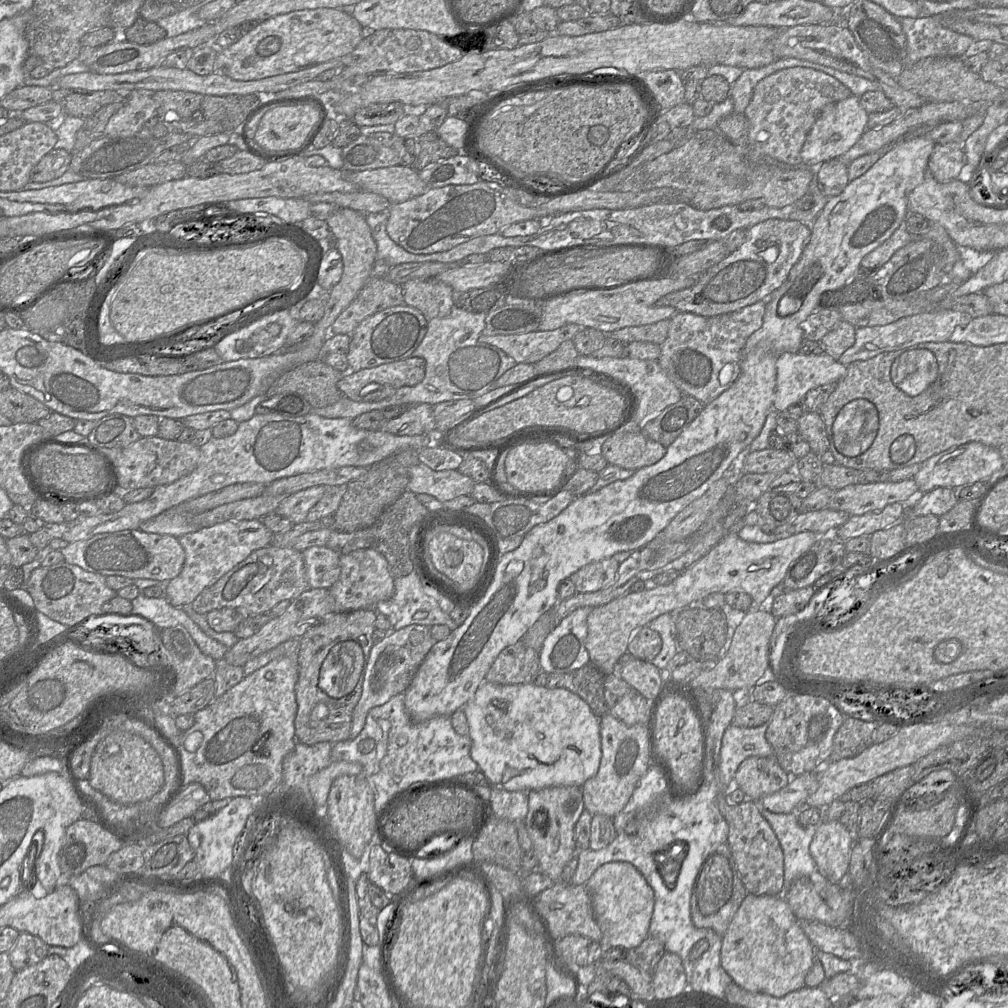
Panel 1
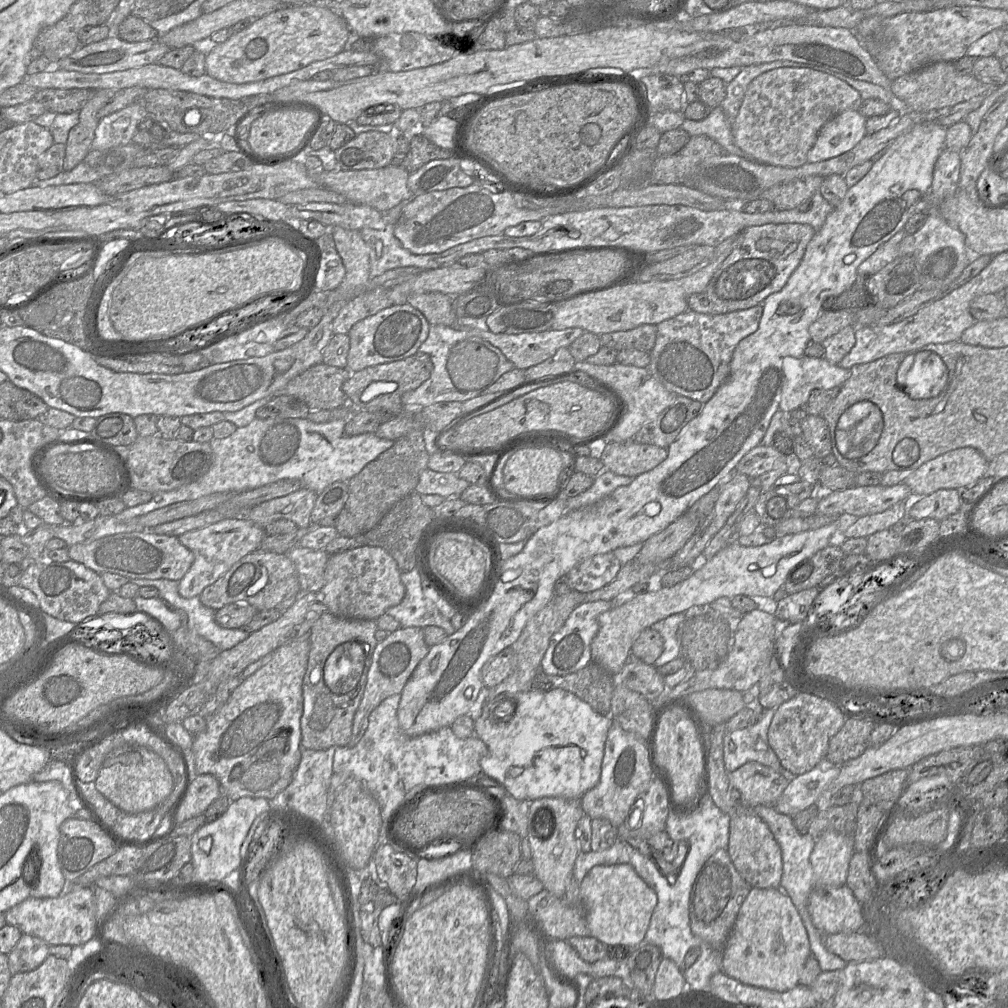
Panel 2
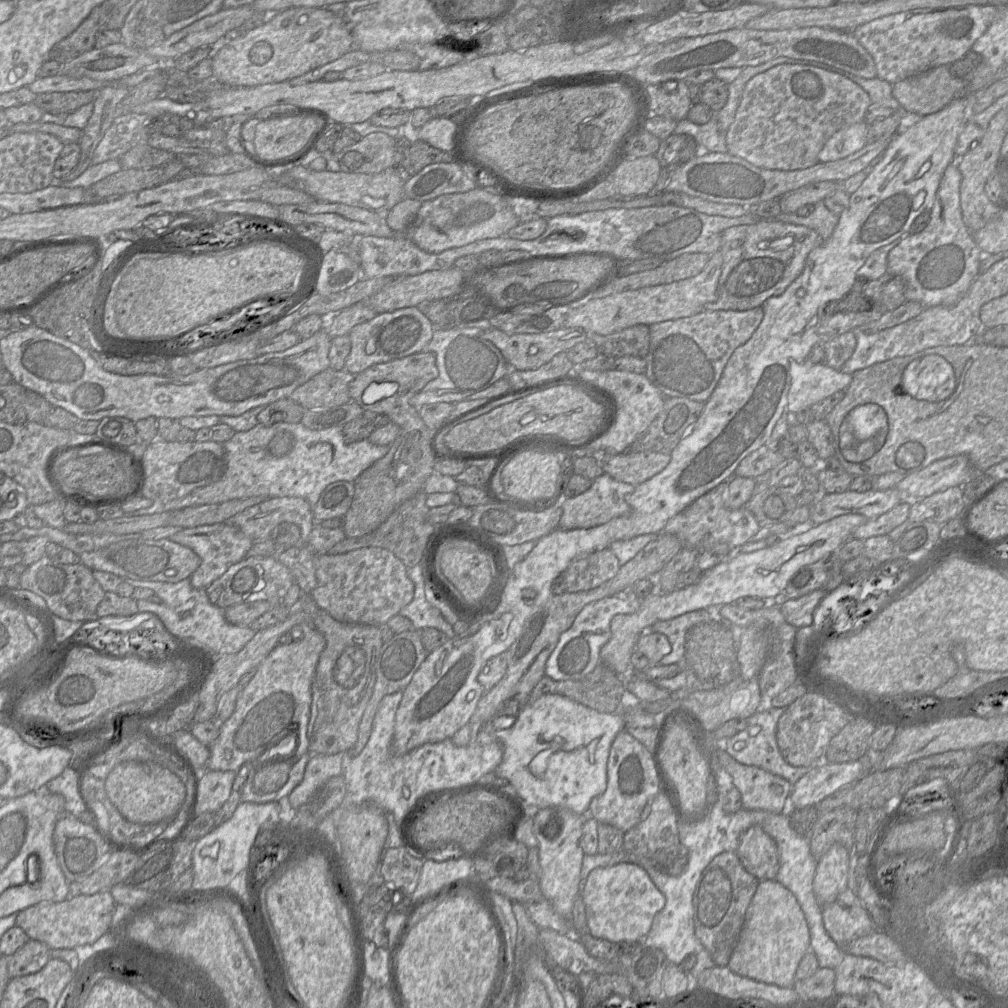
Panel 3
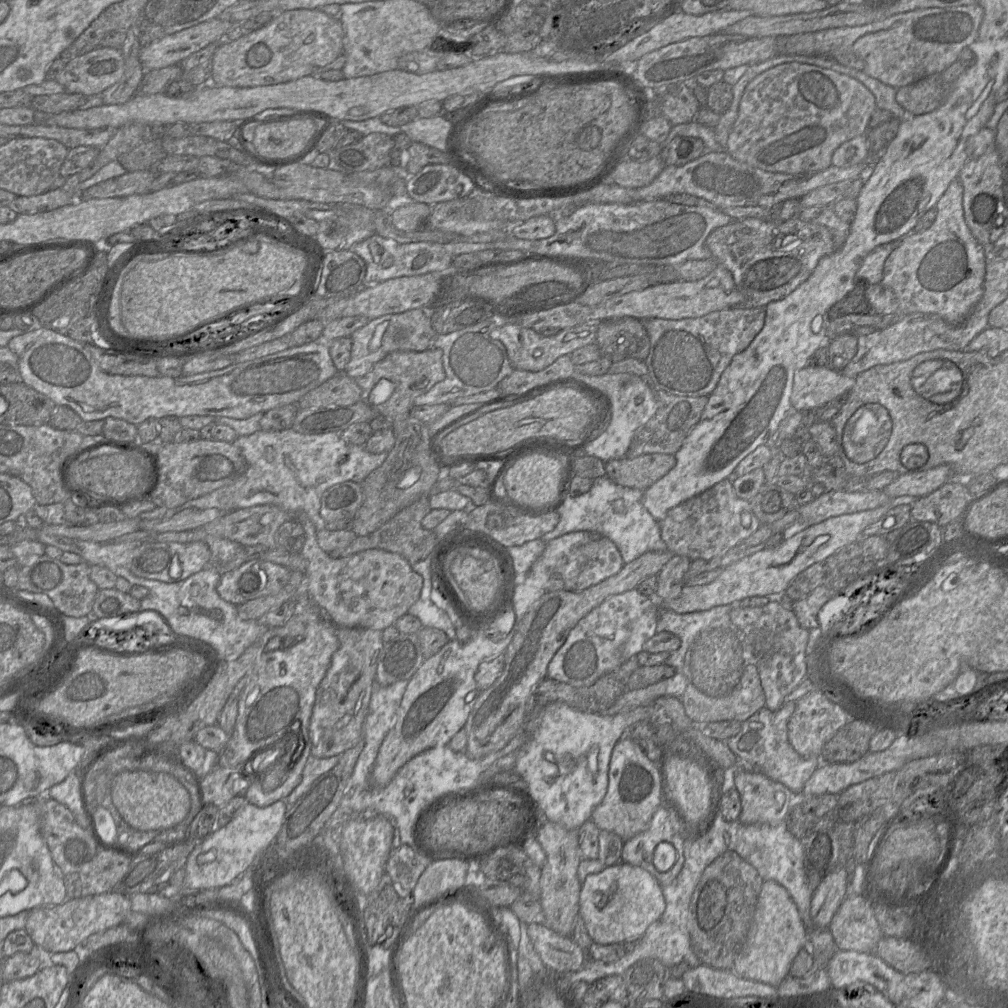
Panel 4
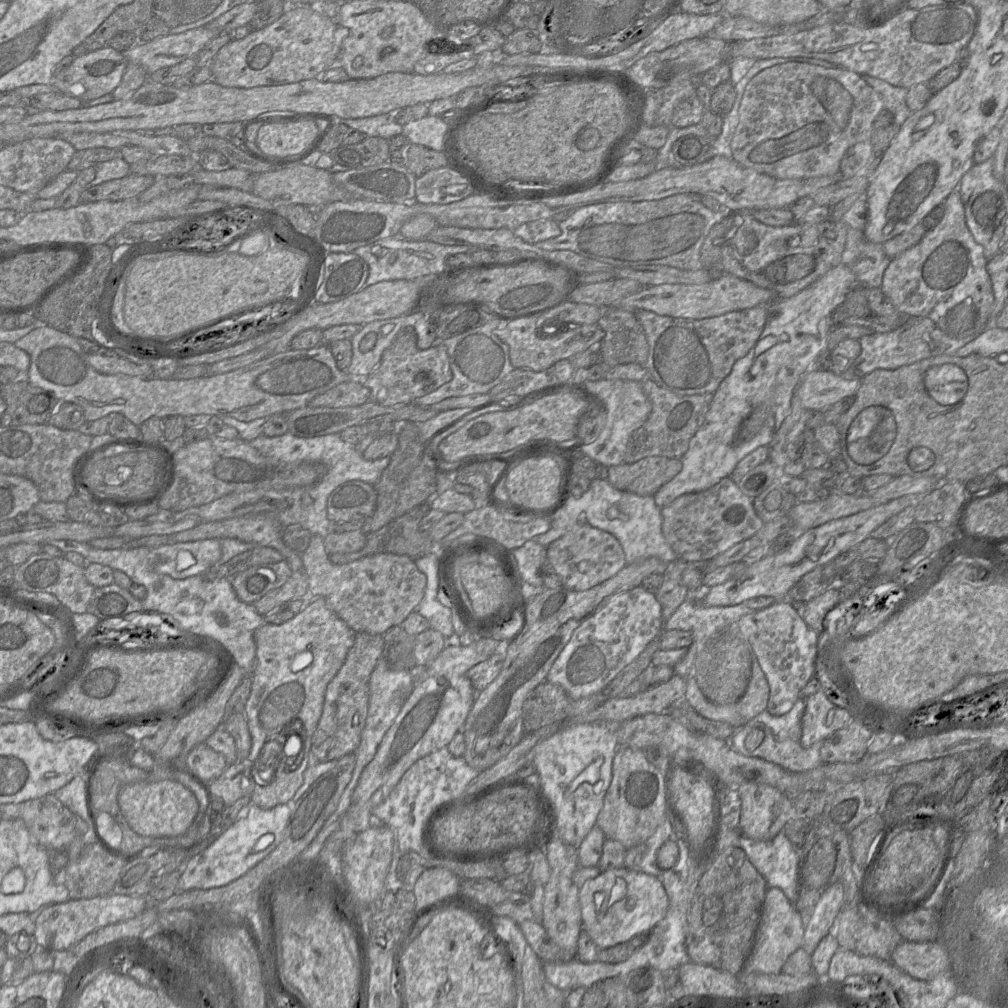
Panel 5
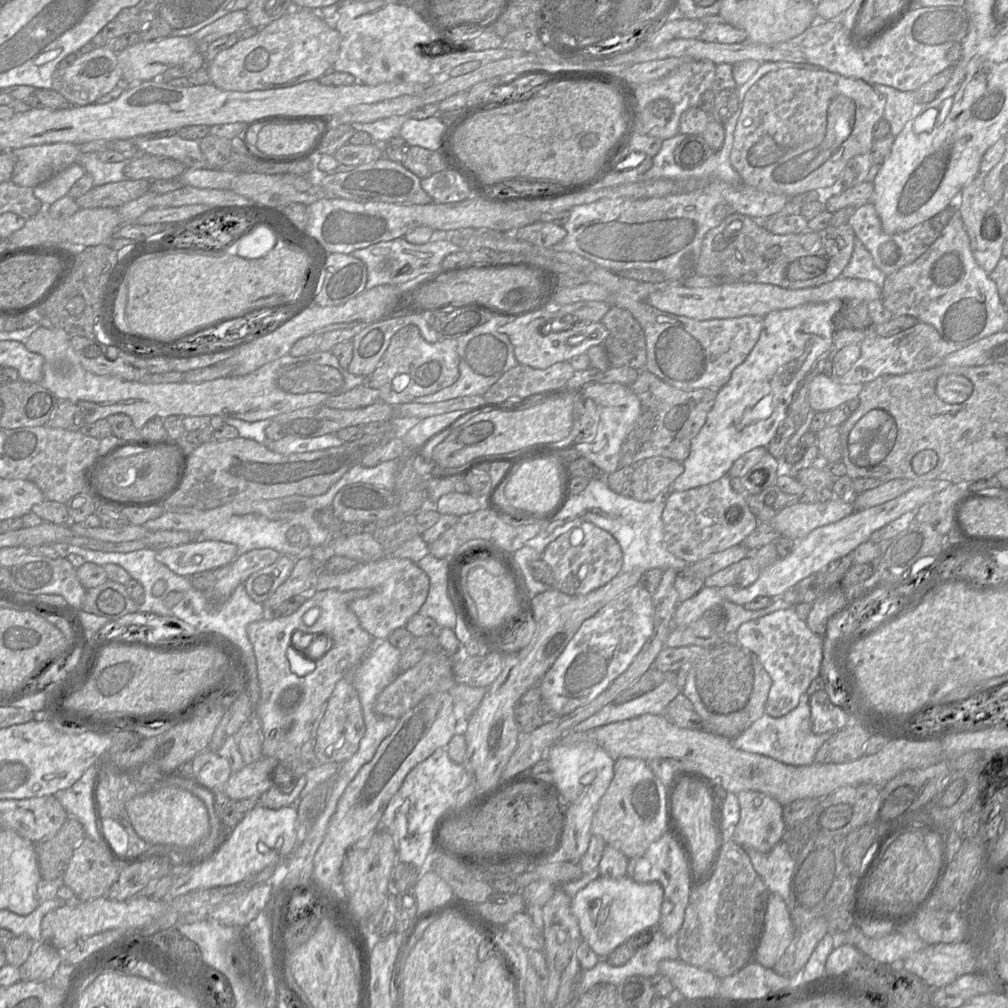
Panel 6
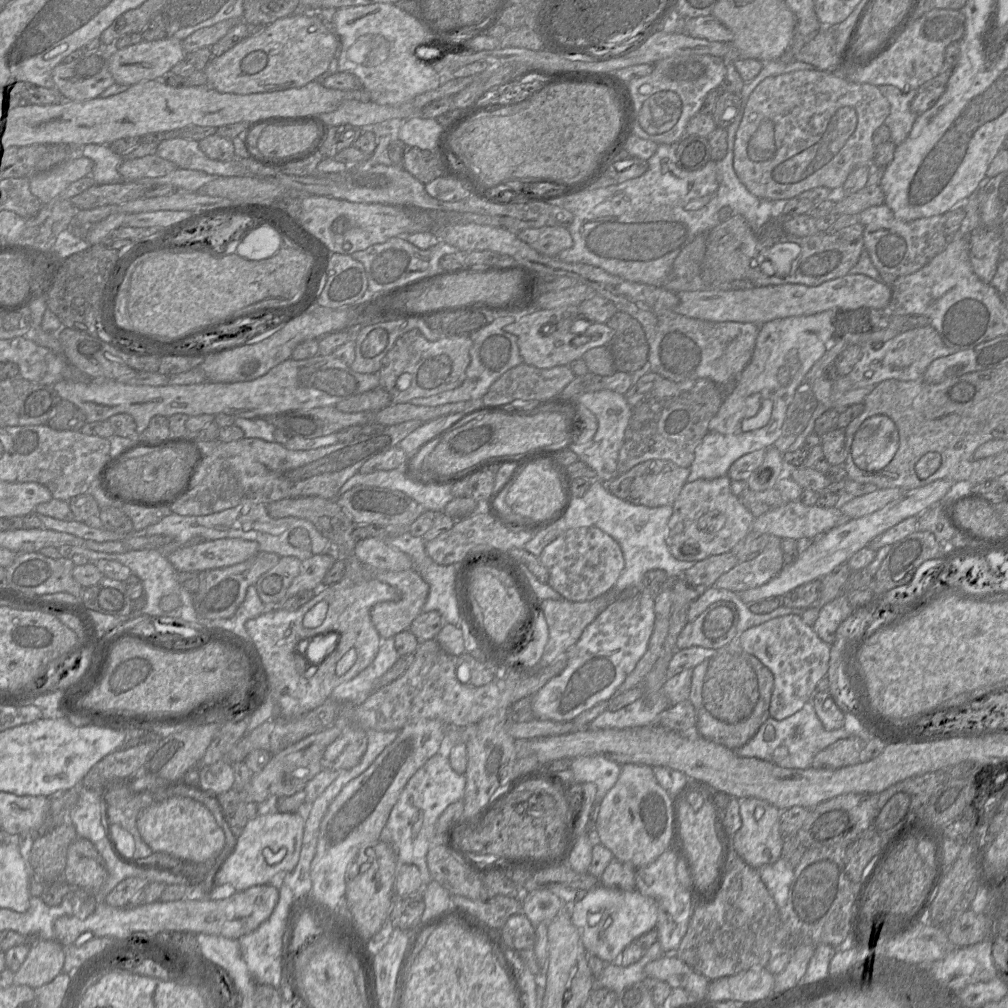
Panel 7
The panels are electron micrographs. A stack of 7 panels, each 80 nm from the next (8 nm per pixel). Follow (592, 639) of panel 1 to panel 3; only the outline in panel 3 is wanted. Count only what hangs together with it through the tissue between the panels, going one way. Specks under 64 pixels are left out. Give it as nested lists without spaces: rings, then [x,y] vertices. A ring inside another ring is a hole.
[[[845,514],[832,520],[814,525],[810,530],[791,536],[765,549],[754,552],[736,552],[712,569],[704,571],[697,584],[671,593],[659,590],[642,600],[639,610],[632,614],[615,615],[610,623],[611,637],[600,650],[600,661],[618,675],[631,673],[630,658],[636,650],[637,641],[643,631],[655,623],[670,620],[685,613],[733,604],[742,597],[775,599],[786,588],[790,579],[804,566],[813,564],[824,555],[837,552],[840,546],[853,537],[853,531],[868,519],[860,514]]]

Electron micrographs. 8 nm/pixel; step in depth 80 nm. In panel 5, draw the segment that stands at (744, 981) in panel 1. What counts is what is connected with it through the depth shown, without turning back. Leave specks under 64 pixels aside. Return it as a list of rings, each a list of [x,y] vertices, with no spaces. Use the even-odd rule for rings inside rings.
[[[768,887],[762,904],[758,928],[755,933],[753,947],[746,958],[743,972],[762,974],[778,974],[788,957],[802,947],[806,919],[795,905],[777,887]]]

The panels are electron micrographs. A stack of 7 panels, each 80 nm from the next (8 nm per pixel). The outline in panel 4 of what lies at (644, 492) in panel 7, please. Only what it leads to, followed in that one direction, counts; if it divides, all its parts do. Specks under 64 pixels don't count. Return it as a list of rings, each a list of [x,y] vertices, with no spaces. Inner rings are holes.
[[[653,453],[609,460],[605,462],[605,470],[615,483],[644,491],[665,476],[675,464],[674,455]]]

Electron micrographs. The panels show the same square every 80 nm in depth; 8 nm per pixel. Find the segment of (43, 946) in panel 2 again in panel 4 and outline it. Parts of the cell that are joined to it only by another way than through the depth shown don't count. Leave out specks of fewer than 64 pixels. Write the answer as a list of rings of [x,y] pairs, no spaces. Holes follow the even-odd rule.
[[[37,946],[30,952],[18,952],[6,957],[1,963],[2,978],[4,982],[24,979],[37,973],[50,962],[51,952]]]

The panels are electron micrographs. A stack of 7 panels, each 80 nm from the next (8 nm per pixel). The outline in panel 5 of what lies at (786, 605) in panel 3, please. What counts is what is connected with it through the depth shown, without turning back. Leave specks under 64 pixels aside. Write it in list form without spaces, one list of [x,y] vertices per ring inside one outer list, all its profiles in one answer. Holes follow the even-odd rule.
[[[831,586],[805,603],[802,618],[809,628],[820,634],[824,630],[825,616],[840,602],[841,595],[837,586]]]

